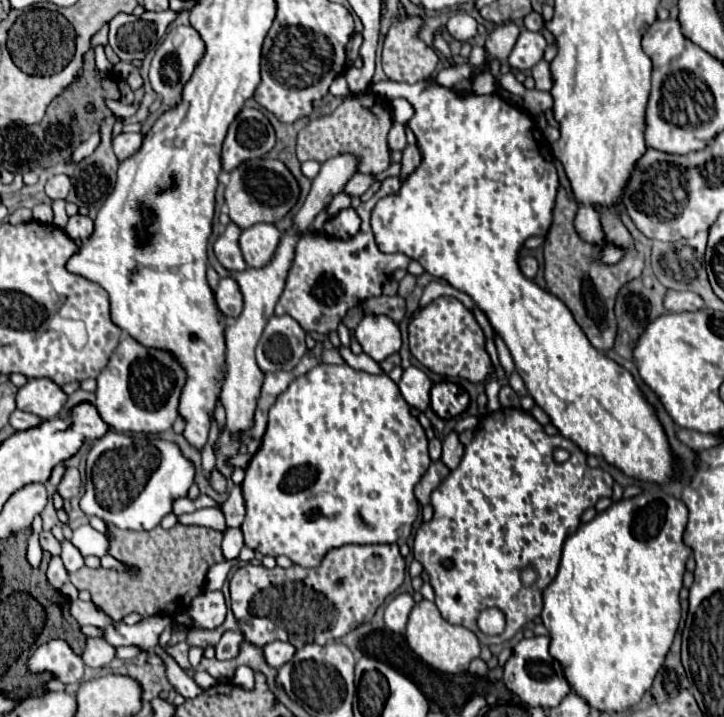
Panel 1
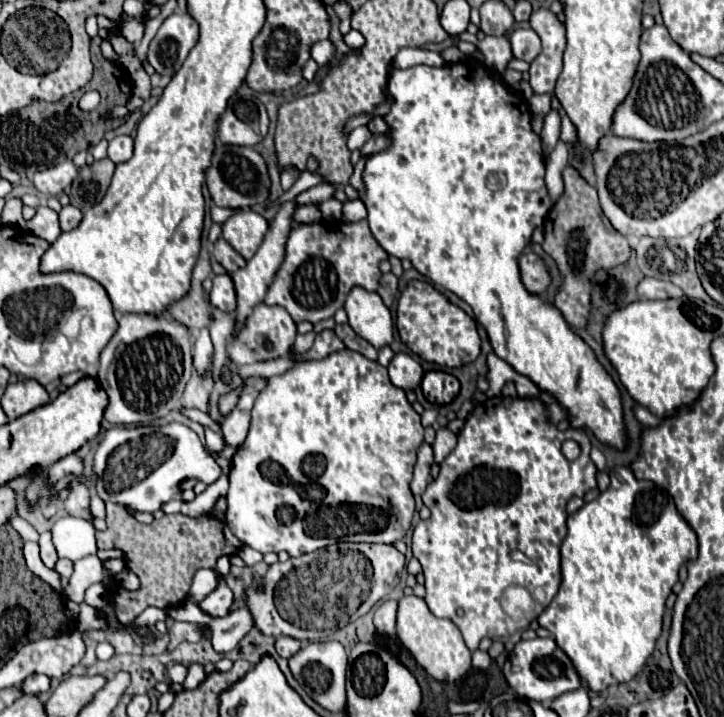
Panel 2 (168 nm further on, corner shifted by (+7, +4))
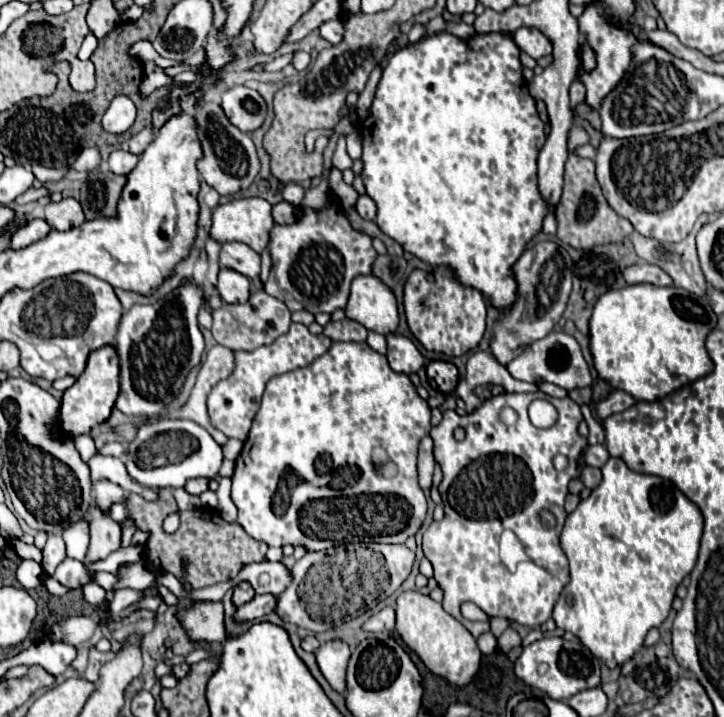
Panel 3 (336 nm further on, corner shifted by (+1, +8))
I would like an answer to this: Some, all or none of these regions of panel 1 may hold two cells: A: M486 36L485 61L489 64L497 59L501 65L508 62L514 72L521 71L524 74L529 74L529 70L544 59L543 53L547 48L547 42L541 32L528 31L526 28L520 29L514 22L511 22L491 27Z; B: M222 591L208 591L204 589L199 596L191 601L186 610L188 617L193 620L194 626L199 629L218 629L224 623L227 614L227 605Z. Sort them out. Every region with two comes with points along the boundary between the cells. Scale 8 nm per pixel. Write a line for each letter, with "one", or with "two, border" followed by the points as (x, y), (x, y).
A: two, border (520, 29), (508, 55), (508, 61)
B: one

